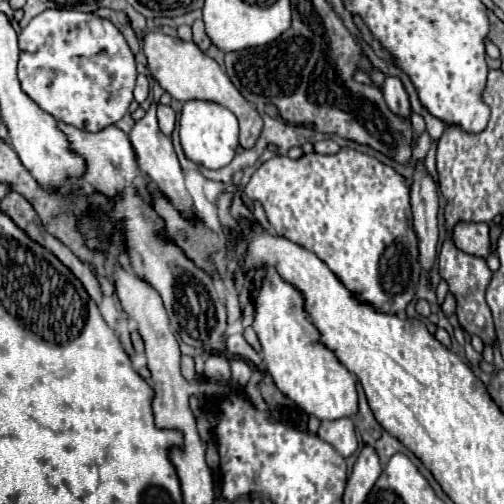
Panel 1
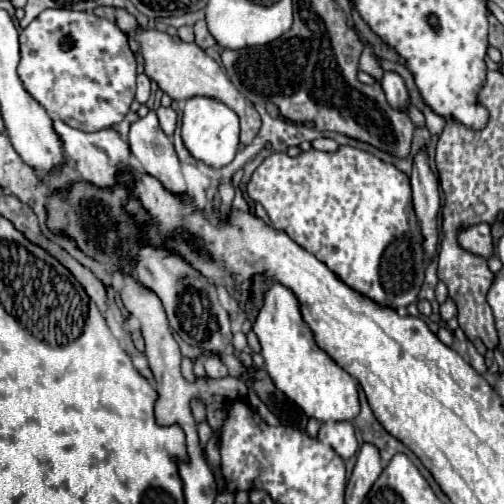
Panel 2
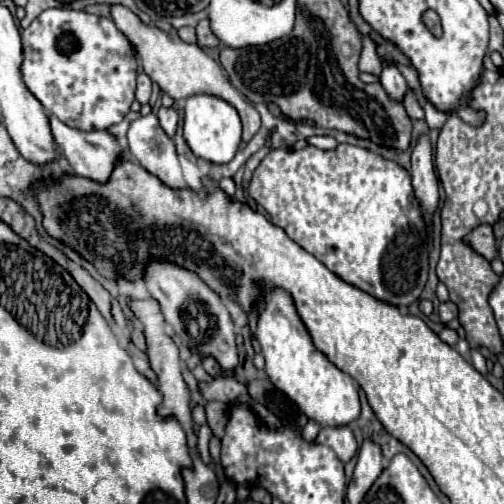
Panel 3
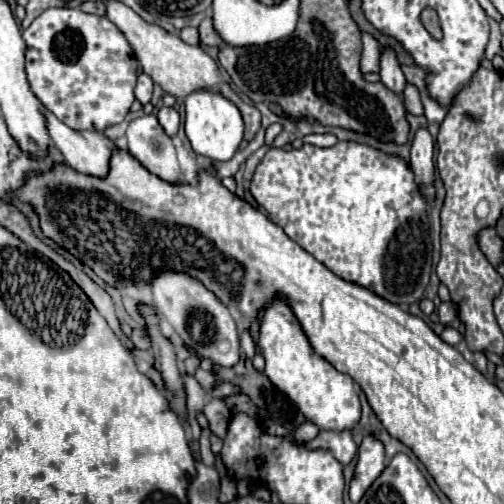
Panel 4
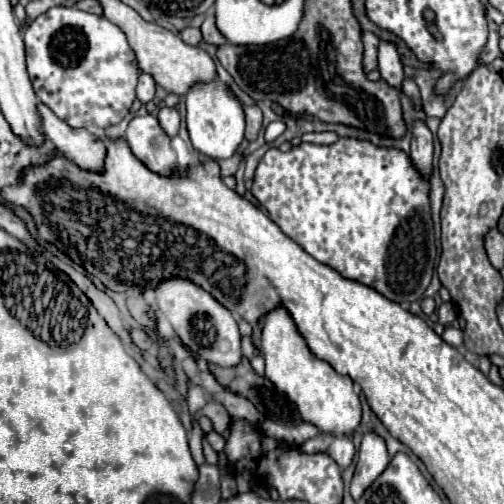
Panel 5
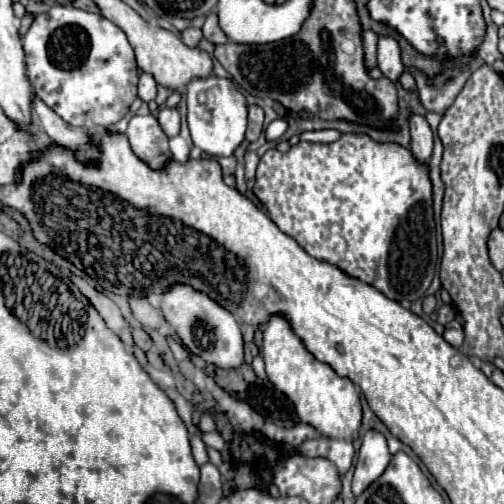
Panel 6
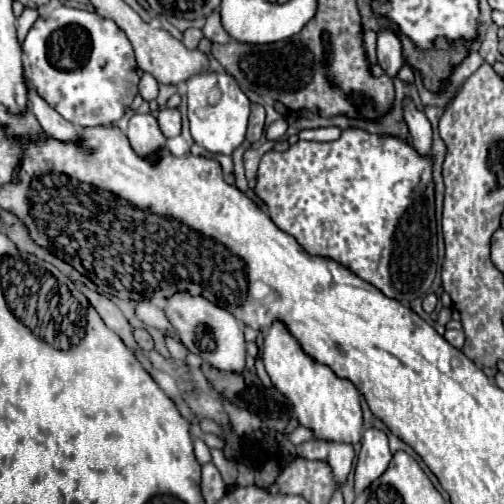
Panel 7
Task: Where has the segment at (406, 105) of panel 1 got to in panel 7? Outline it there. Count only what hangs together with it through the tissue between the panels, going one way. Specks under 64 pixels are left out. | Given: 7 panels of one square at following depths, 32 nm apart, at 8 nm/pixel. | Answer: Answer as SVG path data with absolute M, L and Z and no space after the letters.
M390 28L378 32L378 62L388 76L396 76L402 66L402 44Z

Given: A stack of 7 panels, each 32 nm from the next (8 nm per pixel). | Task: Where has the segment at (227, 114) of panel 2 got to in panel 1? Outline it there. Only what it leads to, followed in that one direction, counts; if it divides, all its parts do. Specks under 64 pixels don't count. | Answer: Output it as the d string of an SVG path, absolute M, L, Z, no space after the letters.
M188 100L180 116L180 142L186 156L206 168L222 168L238 150L238 118L224 106L208 100Z

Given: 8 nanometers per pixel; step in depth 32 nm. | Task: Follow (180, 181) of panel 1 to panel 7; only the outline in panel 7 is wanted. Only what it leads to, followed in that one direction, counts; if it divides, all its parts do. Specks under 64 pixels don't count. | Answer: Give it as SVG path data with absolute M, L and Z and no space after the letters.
M134 114L128 122L126 136L140 156L150 156L152 152L166 146L166 138L162 136L158 122L152 114Z

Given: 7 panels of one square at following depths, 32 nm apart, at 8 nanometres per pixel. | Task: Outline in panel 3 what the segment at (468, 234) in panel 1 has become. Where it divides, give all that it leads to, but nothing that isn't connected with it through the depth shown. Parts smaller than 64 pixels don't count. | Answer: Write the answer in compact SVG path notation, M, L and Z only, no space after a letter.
M488 224L476 228L470 236L468 242L474 246L476 252L480 252L488 262L492 262L498 256L498 240Z

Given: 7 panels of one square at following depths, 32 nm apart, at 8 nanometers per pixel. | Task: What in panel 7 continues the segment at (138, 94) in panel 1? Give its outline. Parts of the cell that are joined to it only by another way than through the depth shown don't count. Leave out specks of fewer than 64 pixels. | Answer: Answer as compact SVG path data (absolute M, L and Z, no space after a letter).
M144 74L142 78L140 78L140 96L146 100L146 102L150 102L150 100L156 100L156 96L158 96L158 80L152 76L152 74Z

